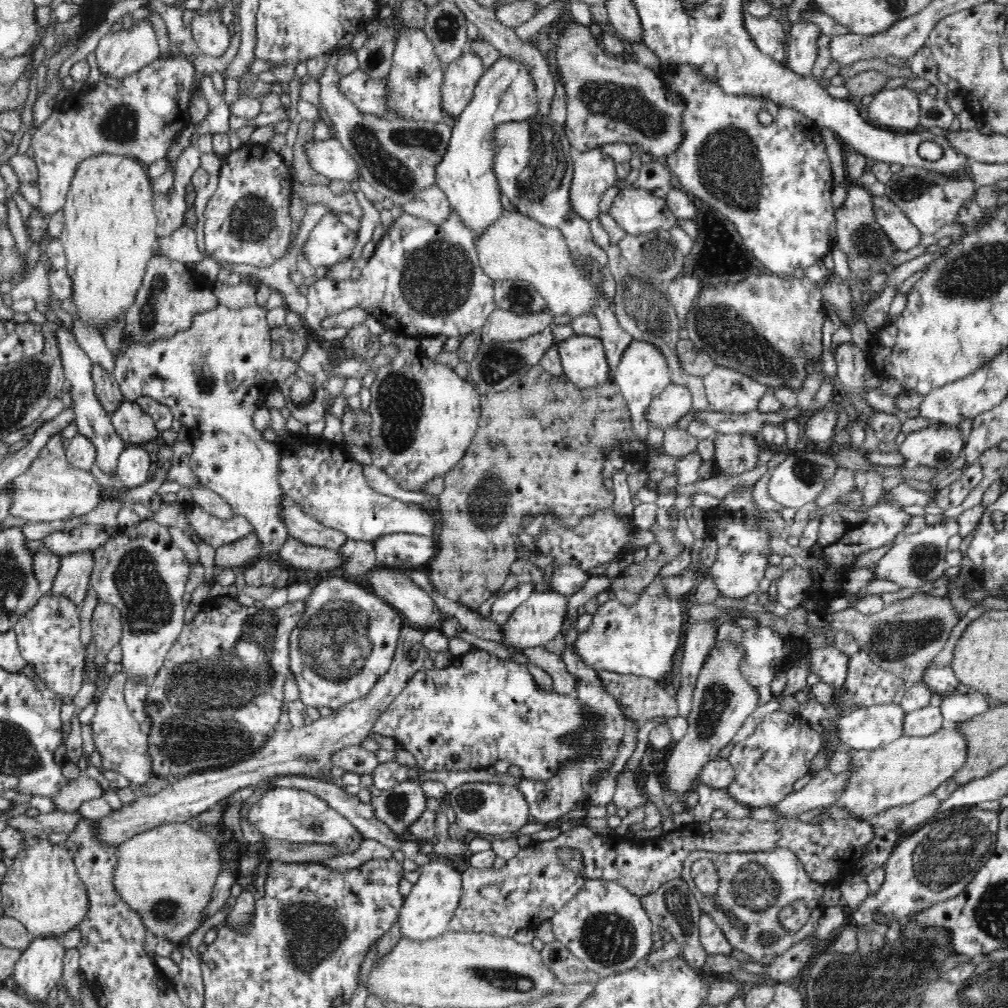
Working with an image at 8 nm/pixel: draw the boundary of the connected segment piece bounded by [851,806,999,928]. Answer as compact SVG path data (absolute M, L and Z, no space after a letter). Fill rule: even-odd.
M970 807L959 809L942 815L939 820L921 825L912 835L897 844L885 864L885 876L880 890L869 891L858 911L852 911L851 924L858 928L874 923L873 913L884 913L889 921L893 918L906 920L916 912L928 910L930 906L940 901L956 898L965 886L974 878L975 874L988 862L992 856L997 841L999 829L999 813L993 810Z

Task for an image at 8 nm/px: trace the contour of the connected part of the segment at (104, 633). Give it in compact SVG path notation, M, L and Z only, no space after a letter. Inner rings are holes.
M99 601L91 619L92 639L96 642L95 668L99 672L99 679L94 681L97 688L104 686L107 674L102 671L108 662L108 652L119 643L122 636L120 609L110 603Z

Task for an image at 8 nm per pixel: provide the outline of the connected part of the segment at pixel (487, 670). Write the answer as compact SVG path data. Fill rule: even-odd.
M479 649L479 651L468 651L462 653L461 656L452 658L449 665L438 669L436 666L428 666L422 668L408 681L408 684L402 689L399 696L386 708L376 720L373 726L373 732L379 734L380 737L389 737L394 740L394 744L404 750L408 750L416 759L417 765L422 770L428 772L438 771L469 771L469 770L485 770L489 766L493 766L498 760L508 760L510 764L518 765L522 769L522 776L538 781L545 781L552 778L556 774L557 768L566 761L573 761L577 759L582 751L590 747L599 747L599 730L601 729L601 722L595 722L593 718L589 718L589 714L585 712L584 705L578 701L578 696L575 694L560 695L553 691L542 690L534 677L530 674L527 664L514 663L511 660L503 660L494 655L490 655L487 651Z

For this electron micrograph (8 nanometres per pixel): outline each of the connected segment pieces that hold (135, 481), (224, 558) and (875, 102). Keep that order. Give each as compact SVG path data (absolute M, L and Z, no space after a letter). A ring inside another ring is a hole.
M138 446L126 448L118 458L117 474L126 487L143 486L148 481L148 474L150 474L148 452Z
M250 532L248 536L230 544L222 545L215 550L215 576L217 577L224 570L233 571L234 568L246 568L260 555L262 555L261 544L255 532Z
M908 88L882 89L867 106L866 121L897 132L912 132L920 127L921 112L919 92Z

